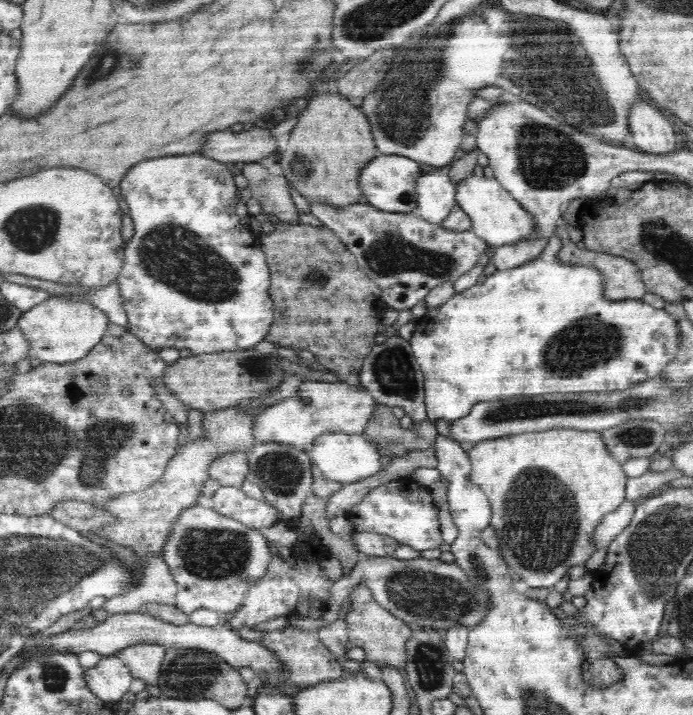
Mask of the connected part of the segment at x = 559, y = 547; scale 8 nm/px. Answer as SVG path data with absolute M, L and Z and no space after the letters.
M552 429L506 436L477 443L467 456L471 462L470 481L486 495L491 507L489 526L502 538L500 555L510 570L530 588L548 589L566 576L568 568L584 565L597 550L593 536L602 516L616 510L625 499L629 477L621 463L607 452L600 432Z

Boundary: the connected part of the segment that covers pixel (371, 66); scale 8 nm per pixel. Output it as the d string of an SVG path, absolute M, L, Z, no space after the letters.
M392 48L377 50L370 58L359 60L358 63L343 77L338 79L338 94L347 98L354 106L360 107L367 94L374 92L380 82L394 65L396 52Z

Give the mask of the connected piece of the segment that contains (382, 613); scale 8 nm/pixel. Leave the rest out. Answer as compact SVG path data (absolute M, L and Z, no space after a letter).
M360 584L349 595L350 610L346 612L347 638L350 644L362 648L365 660L374 662L378 666L388 663L392 667L405 669L407 652L405 642L410 638L412 631L403 620L396 618L391 612L382 608L375 600L371 591Z

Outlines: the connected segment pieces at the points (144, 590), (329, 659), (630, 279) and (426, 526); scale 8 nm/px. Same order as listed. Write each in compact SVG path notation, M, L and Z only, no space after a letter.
M148 556L144 580L124 596L106 598L104 610L113 614L136 612L144 603L175 604L177 582L161 556Z
M290 624L281 630L264 632L258 643L276 653L282 659L282 663L286 664L287 675L283 679L283 683L289 683L290 687L312 687L325 681L339 679L346 674L344 668L336 660L337 657L319 641L316 630L304 632Z
M576 243L564 244L557 254L559 262L572 266L595 268L604 281L604 298L608 300L628 300L642 298L646 294L642 276L638 276L638 268L628 260L606 253L594 252L578 248Z
M401 477L374 488L374 491L364 496L346 515L354 531L386 535L406 544L414 551L433 550L444 544L439 531L438 511L429 487L420 486L410 477Z

